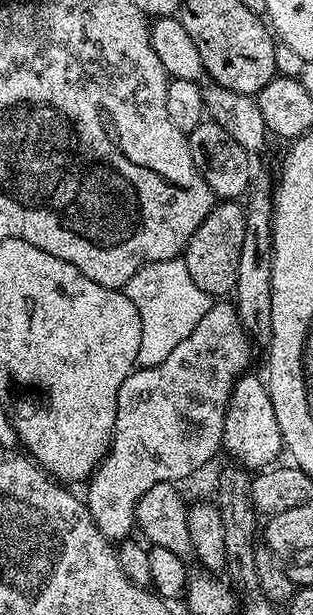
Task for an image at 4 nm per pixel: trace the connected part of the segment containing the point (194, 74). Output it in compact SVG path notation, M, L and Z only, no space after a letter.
M179 16L157 17L151 22L150 28L154 55L158 55L158 59L162 59L162 67L168 72L169 78L190 79L197 82L202 91L205 114L211 120L216 121L218 127L222 127L222 131L228 132L237 143L242 143L244 149L255 151L255 149L262 148L264 137L266 138L262 115L256 108L252 107L249 108L248 121L236 121L238 95L226 87L215 84L212 78L205 74L202 55L198 55L198 47L194 47L194 39L190 39L190 35L186 35L186 27L182 27Z

